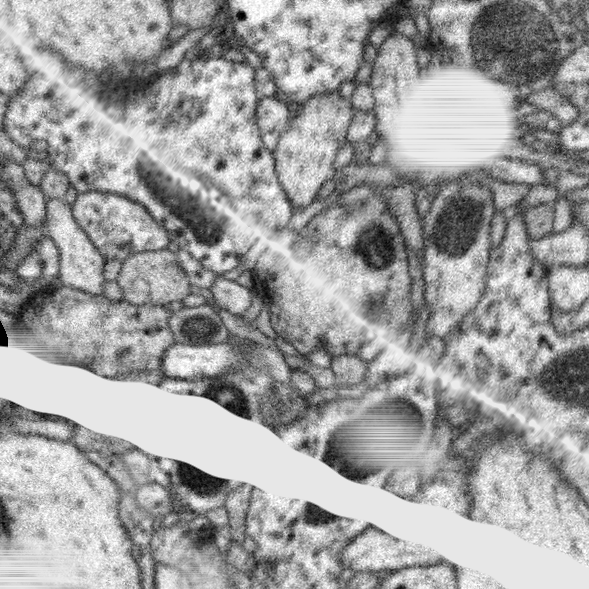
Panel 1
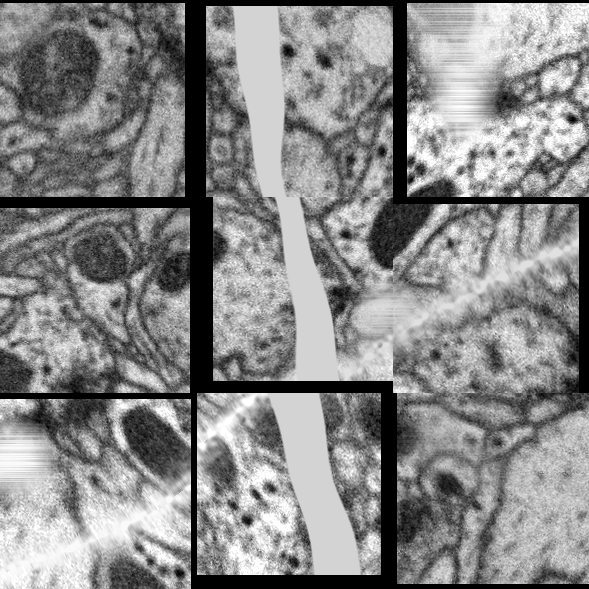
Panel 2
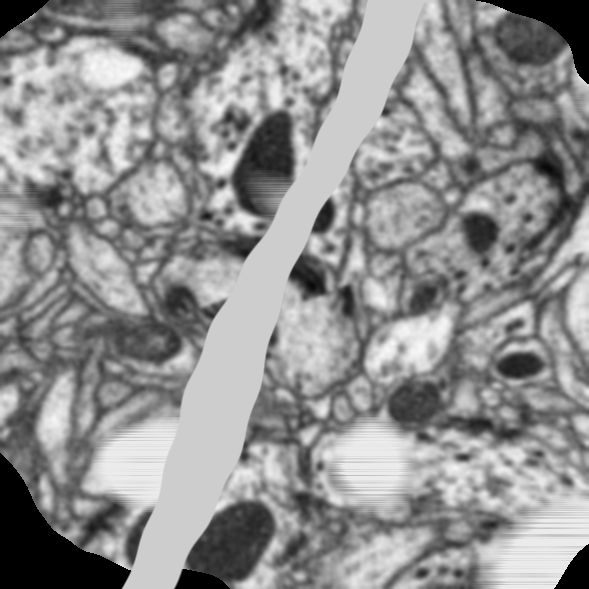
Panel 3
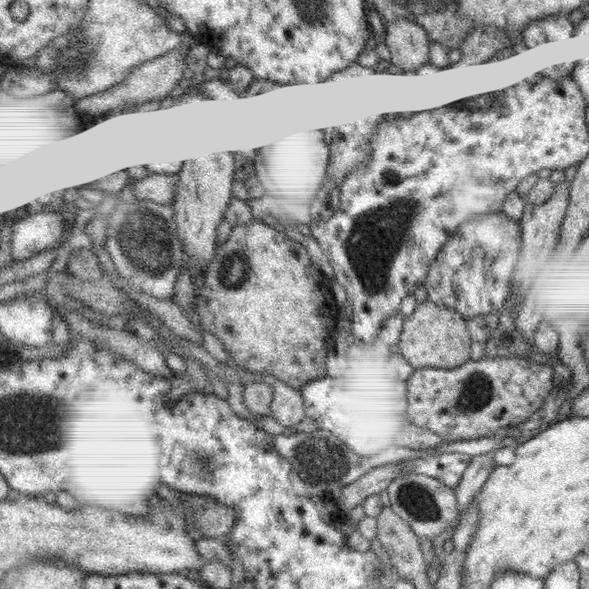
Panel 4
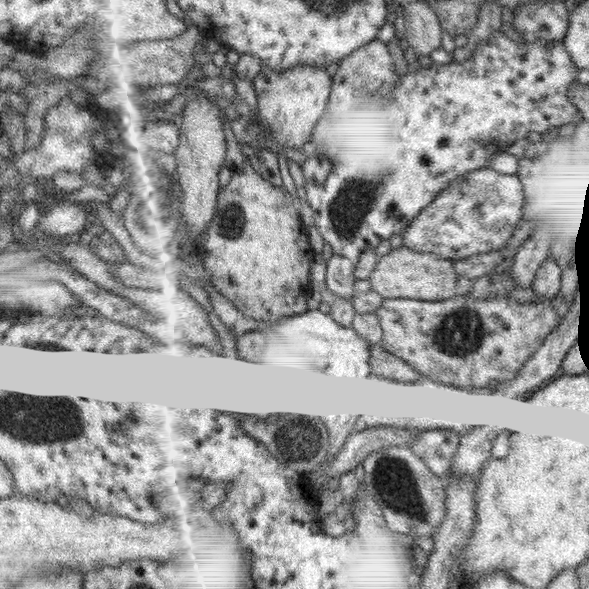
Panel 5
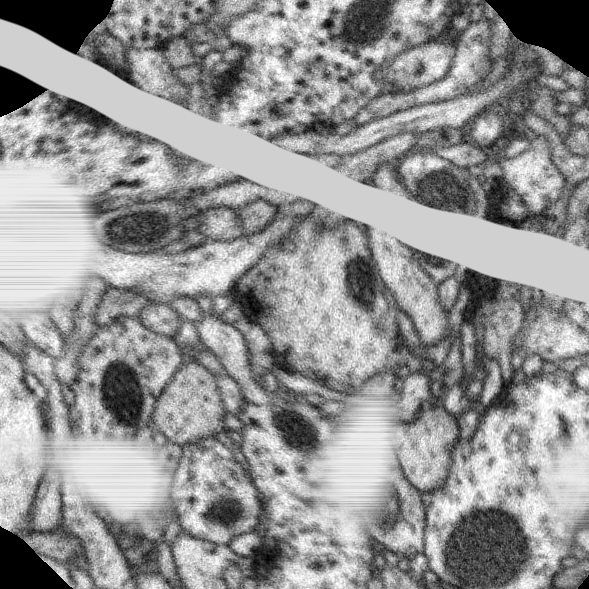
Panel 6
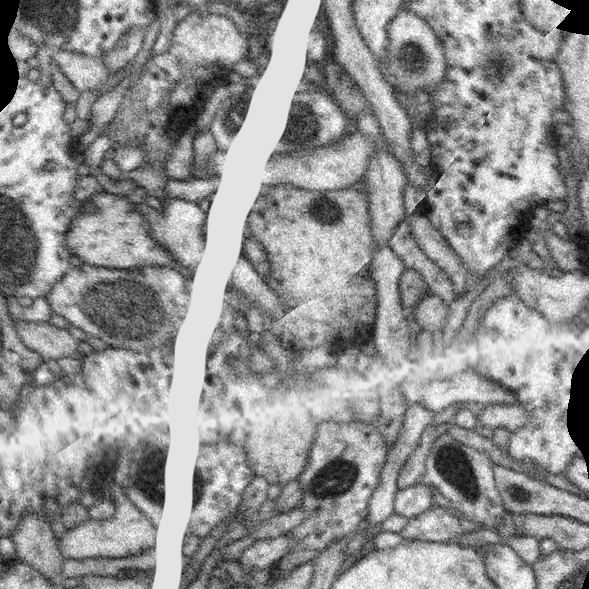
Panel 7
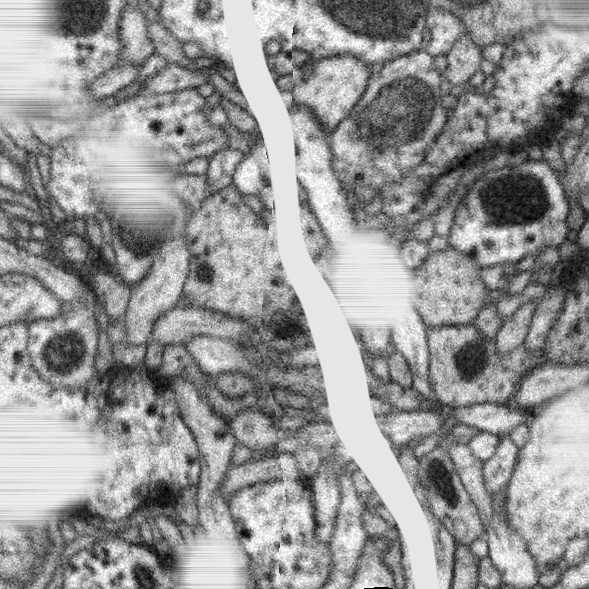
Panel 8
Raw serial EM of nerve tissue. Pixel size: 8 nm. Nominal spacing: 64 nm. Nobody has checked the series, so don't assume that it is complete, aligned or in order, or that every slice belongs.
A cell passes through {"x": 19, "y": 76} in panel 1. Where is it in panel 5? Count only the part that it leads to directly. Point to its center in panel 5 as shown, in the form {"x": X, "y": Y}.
{"x": 586, "y": 41}

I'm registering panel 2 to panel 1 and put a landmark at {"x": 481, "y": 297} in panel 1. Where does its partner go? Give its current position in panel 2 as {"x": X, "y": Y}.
{"x": 75, "y": 311}

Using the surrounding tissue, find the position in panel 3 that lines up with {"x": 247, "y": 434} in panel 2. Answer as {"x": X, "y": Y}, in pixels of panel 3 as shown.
{"x": 402, "y": 428}

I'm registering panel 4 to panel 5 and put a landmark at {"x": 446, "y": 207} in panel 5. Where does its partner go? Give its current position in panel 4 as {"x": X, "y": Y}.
{"x": 458, "y": 250}

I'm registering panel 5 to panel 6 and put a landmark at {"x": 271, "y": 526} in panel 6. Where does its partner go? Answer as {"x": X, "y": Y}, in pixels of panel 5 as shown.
{"x": 461, "y": 160}

